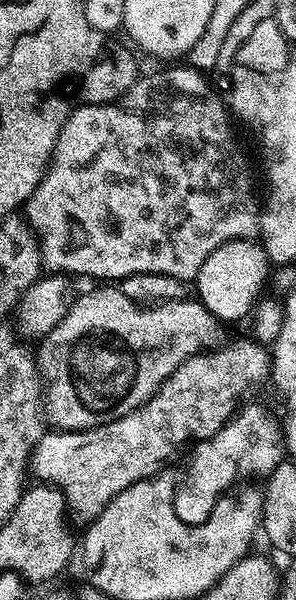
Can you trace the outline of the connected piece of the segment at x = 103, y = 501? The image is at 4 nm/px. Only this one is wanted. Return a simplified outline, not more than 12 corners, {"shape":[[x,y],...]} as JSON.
{"shape":[[253,338],[187,358],[147,403],[46,431],[32,475],[92,522],[270,375]]}

